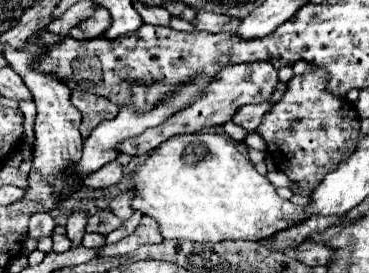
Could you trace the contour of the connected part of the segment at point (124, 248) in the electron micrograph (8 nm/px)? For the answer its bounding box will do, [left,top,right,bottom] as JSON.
[98,216,162,256]

